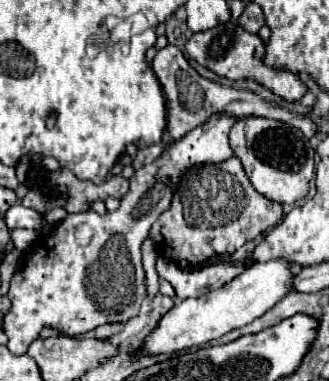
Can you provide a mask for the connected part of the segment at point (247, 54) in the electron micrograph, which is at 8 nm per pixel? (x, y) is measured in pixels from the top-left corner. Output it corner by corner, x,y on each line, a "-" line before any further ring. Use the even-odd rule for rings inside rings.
228,22
226,26
216,26
212,32
196,32
188,42
186,42
186,54
198,62
200,66
212,70
214,74
222,76
222,78
230,78
230,80
254,80
258,84
262,84
264,88
268,88
270,92
274,92
276,96
280,96
286,102
296,102
306,94
306,86
300,82
300,78
296,74
290,74
286,70
274,70
262,64
262,56
264,56
264,42
250,32
244,32
238,24

